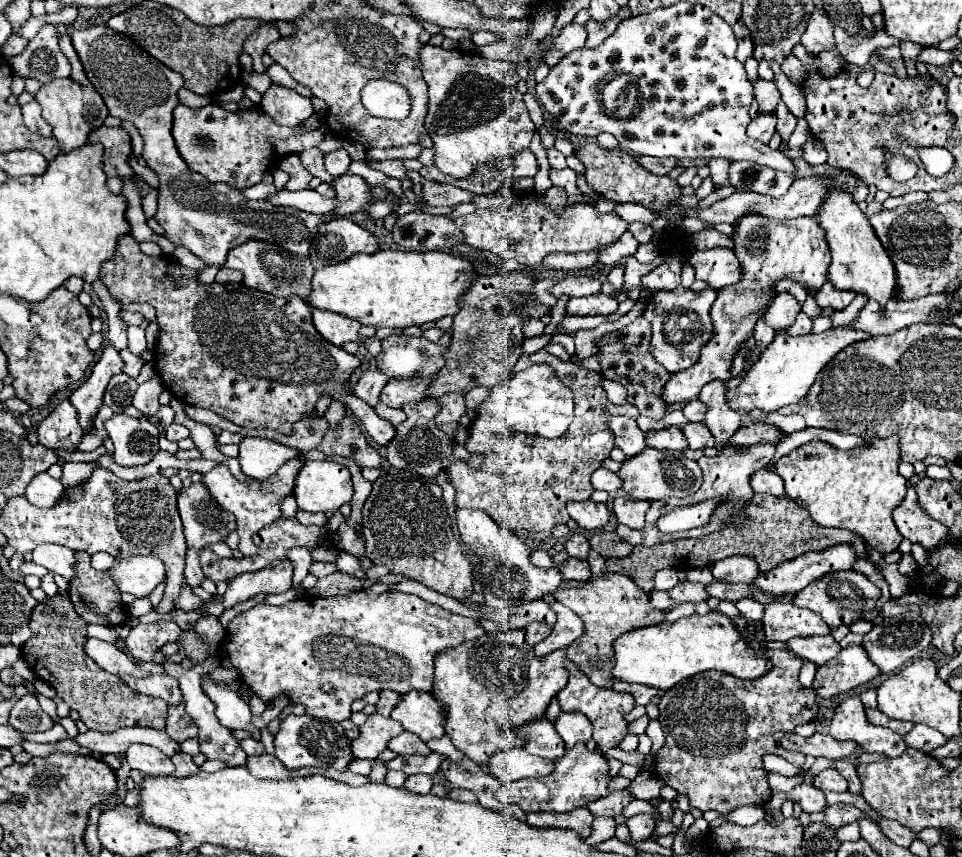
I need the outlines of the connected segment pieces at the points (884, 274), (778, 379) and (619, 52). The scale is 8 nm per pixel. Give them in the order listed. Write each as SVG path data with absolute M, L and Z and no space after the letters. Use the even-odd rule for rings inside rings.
M830 189L824 205L820 207L816 221L826 231L826 239L832 251L828 279L836 289L866 295L868 299L878 301L882 307L888 301L898 301L896 299L896 269L892 265L892 259L888 257L888 251L880 245L880 239L876 237L872 225L868 223L860 207L852 201L850 193L844 193L840 189Z
M850 325L828 329L820 335L776 335L766 351L762 351L760 359L752 365L744 381L734 389L728 389L728 405L738 413L750 413L754 409L764 413L776 413L782 407L794 405L808 393L812 383L816 381L816 375L840 349L866 337L868 333L856 331Z
M680 1L672 7L620 21L616 31L604 39L602 45L594 49L576 49L562 57L546 79L536 85L536 97L564 131L592 137L602 131L612 133L618 139L620 149L636 157L722 157L728 161L752 161L796 177L796 165L788 155L746 135L751 121L748 109L754 99L752 83L746 77L744 65L736 59L736 37L732 27L704 5ZM624 75L628 75L626 85L620 87L618 95L606 97L610 83Z

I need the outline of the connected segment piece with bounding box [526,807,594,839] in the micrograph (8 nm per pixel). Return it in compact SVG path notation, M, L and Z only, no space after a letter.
M574 809L572 813L528 813L526 819L534 827L562 827L574 829L582 839L590 837L594 815L590 809Z

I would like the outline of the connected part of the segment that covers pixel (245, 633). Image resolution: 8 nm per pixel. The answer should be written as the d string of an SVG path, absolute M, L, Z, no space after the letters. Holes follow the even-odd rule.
M354 591L342 597L298 597L280 607L258 603L232 619L226 637L218 647L218 657L224 667L238 669L242 681L264 703L272 703L276 697L286 695L292 703L302 703L312 717L346 721L352 715L350 705L370 691L390 689L400 695L410 691L432 691L434 653L446 647L452 649L482 633L484 629L474 619L430 605L418 595L400 591L384 591L378 595ZM324 683L330 683L332 691L324 691Z

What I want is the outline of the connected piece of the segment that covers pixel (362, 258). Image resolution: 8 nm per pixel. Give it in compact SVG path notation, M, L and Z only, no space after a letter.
M378 251L372 255L356 253L348 261L324 265L314 271L312 293L306 303L310 309L324 309L352 317L362 325L404 329L438 321L458 311L460 295L468 289L468 277L460 271L474 273L472 265L460 255L444 251Z

